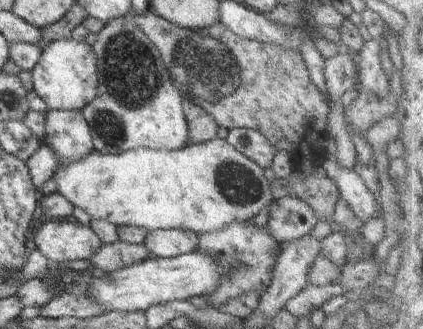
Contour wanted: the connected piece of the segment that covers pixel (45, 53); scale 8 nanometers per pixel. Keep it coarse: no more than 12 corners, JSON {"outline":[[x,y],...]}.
{"outline":[[45,43],[30,72],[51,110],[80,112],[97,96],[92,46]]}

